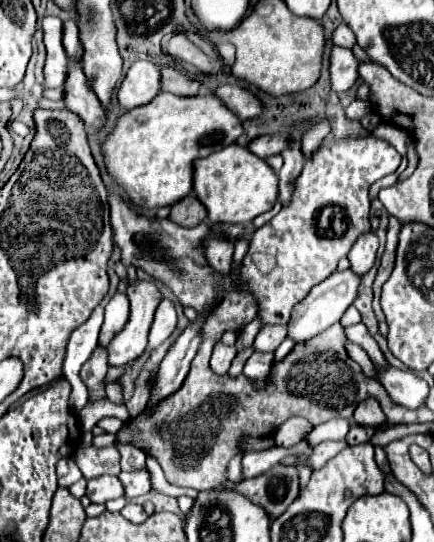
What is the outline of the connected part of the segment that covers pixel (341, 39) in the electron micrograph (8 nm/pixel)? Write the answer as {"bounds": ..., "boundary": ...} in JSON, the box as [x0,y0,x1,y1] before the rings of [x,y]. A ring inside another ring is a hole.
{"bounds":[333,23,355,49],"boundary":[[[343,23],[343,25],[339,25],[339,27],[333,31],[333,43],[351,49],[353,43],[355,43],[355,35],[353,35],[353,31]]]}

